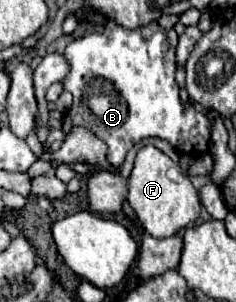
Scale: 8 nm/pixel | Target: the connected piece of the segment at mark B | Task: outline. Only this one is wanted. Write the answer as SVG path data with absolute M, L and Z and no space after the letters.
M108 21L104 33L90 33L72 41L64 51L70 71L62 85L74 95L74 103L64 117L62 129L70 131L82 125L94 131L106 141L106 161L116 169L124 163L126 153L148 137L168 141L182 155L206 155L212 125L204 113L180 101L180 89L174 81L176 43L176 31L166 31L156 21L134 31Z

